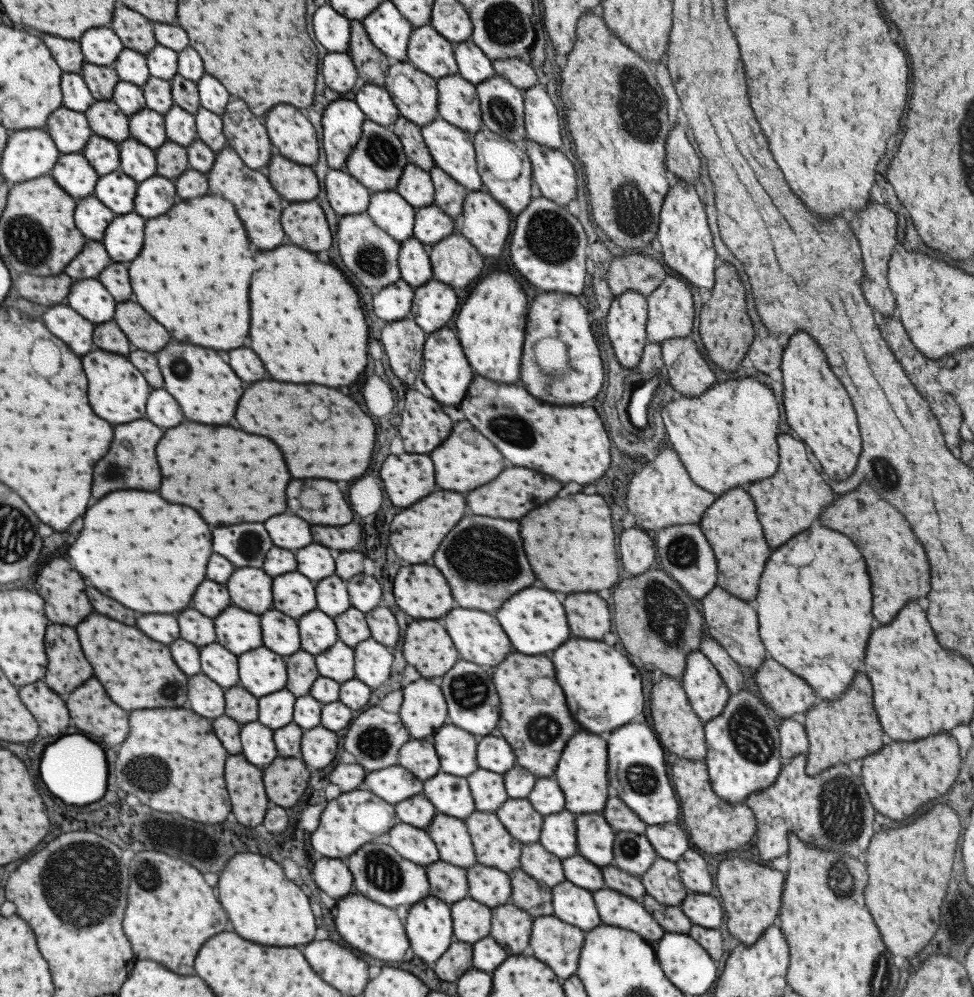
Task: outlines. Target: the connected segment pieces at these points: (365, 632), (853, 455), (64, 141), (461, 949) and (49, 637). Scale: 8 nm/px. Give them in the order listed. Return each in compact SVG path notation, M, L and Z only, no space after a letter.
M349 606L345 612L334 616L337 639L345 647L353 649L359 642L370 638L370 630L365 622L364 613L359 612L353 606Z
M807 332L789 336L785 349L782 349L780 371L785 422L797 432L808 454L817 458L817 467L827 479L847 478L853 472L861 450L855 412L847 391L831 372L825 354Z
M63 106L47 117L44 129L63 154L80 152L92 135L85 115Z
M452 940L449 947L429 967L439 980L456 981L463 972L472 967L472 944Z
M49 624L45 629L45 652L45 684L57 694L69 694L81 682L91 678L91 668L79 650L73 628Z

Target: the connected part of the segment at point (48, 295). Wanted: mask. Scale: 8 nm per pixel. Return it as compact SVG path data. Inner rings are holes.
M19 274L15 282L17 294L21 298L35 304L43 304L43 306L53 306L65 300L69 286L71 286L71 278L65 274L57 274L57 276Z

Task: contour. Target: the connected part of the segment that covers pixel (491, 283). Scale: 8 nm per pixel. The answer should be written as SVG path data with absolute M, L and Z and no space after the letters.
M489 274L459 306L455 316L455 336L472 372L501 384L513 384L519 378L519 358L523 344L527 300L511 274Z

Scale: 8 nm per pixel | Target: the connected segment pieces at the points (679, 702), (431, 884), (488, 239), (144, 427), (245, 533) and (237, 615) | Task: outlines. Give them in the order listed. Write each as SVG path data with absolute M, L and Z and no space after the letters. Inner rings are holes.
M662 674L659 680L651 686L650 695L651 724L653 724L659 744L682 759L704 759L706 744L703 723L689 705L681 680Z
M437 861L425 867L428 880L428 894L444 903L454 903L468 894L466 869Z
M485 190L468 191L465 195L459 232L483 256L497 256L507 236L509 223L512 220L508 210L505 210Z
M133 420L129 424L117 424L113 428L113 442L95 468L93 468L93 488L91 496L101 498L111 490L157 490L159 488L159 468L155 462L155 444L161 438L161 430L149 420Z
M235 524L215 528L211 532L213 552L227 558L233 566L261 568L265 552L271 548L271 540L263 524Z
M227 606L215 620L217 643L228 652L240 655L261 646L259 616L235 606Z

